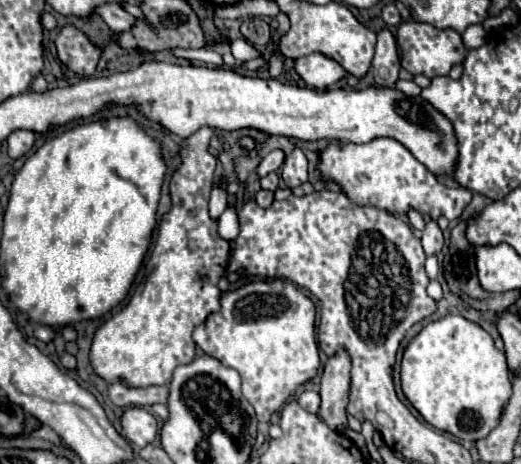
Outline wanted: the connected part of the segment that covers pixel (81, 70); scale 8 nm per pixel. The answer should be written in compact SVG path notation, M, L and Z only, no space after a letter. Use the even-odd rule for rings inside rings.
M65 24L55 38L55 46L59 60L75 74L91 76L95 72L101 58L101 48L95 46L85 32Z

